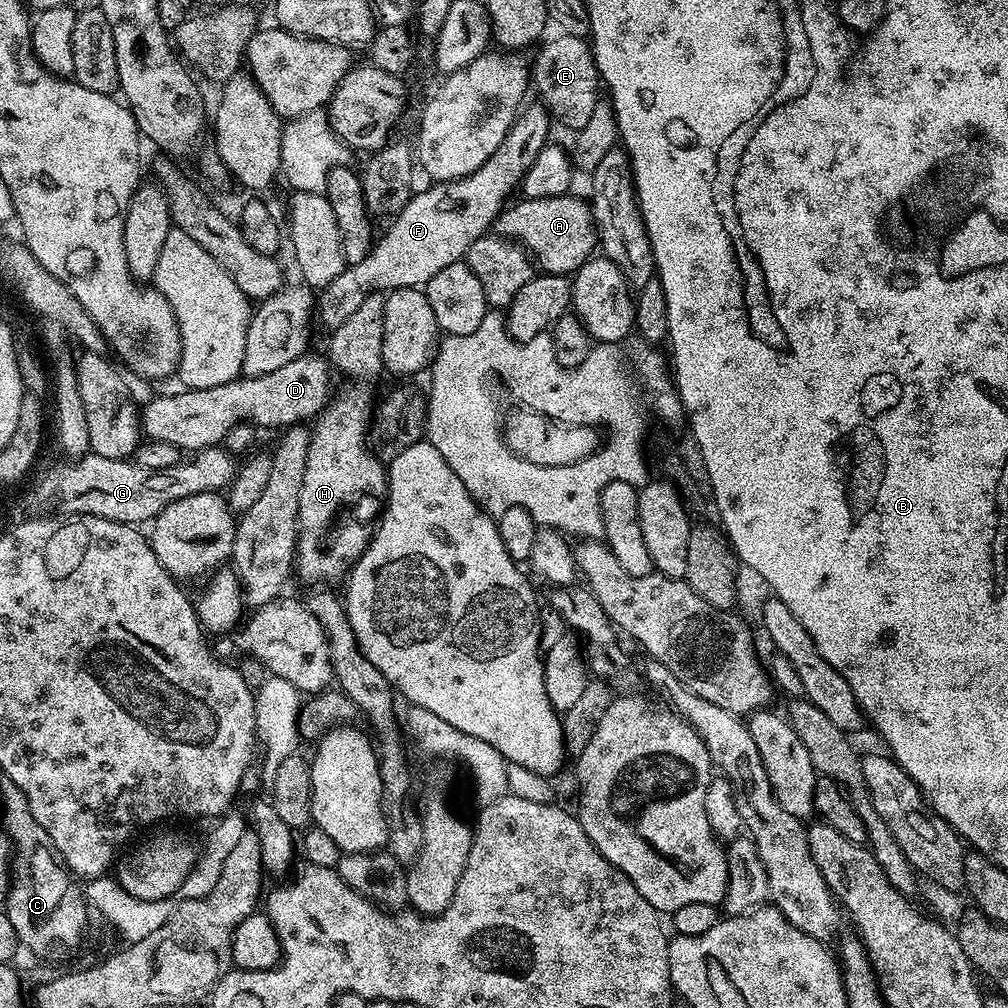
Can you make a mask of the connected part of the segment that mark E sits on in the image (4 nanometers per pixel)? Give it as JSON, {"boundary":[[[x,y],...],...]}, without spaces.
{"boundary":[[[556,34],[553,40],[547,40],[539,45],[541,48],[536,61],[531,61],[531,87],[540,95],[537,96],[539,103],[548,109],[549,117],[555,123],[557,120],[564,128],[579,130],[586,126],[595,104],[602,98],[602,81],[596,69],[596,60],[585,37]]]}

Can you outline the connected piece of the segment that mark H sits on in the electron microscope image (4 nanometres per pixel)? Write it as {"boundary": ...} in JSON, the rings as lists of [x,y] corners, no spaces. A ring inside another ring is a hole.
{"boundary":[[[375,292],[374,294],[370,294],[366,298],[366,302],[362,302],[362,306],[358,306],[358,310],[354,310],[354,314],[350,314],[350,318],[346,318],[346,322],[342,322],[342,326],[338,326],[337,328],[331,329],[330,336],[332,336],[332,341],[328,344],[328,352],[327,355],[330,357],[330,364],[333,369],[337,373],[340,372],[344,376],[349,376],[350,379],[356,380],[353,382],[353,384],[348,384],[345,386],[344,389],[341,390],[340,393],[337,391],[335,395],[329,399],[328,403],[325,404],[324,409],[320,412],[320,415],[315,417],[314,420],[314,427],[312,428],[312,437],[310,438],[310,446],[308,447],[308,453],[306,454],[306,478],[302,478],[302,494],[300,495],[300,501],[298,502],[298,518],[300,519],[300,534],[296,537],[296,563],[294,565],[295,571],[298,573],[300,572],[300,576],[304,580],[309,580],[310,583],[312,583],[312,586],[320,586],[323,585],[325,582],[332,582],[328,580],[340,580],[343,581],[345,577],[347,577],[351,567],[353,564],[355,564],[357,558],[364,553],[366,550],[366,546],[368,545],[369,540],[372,538],[372,533],[374,531],[374,525],[377,523],[378,517],[384,507],[384,502],[388,494],[388,474],[385,468],[385,465],[382,463],[379,456],[376,455],[375,452],[372,451],[370,447],[370,425],[372,423],[372,417],[374,415],[374,400],[372,404],[372,388],[370,385],[367,384],[364,380],[376,380],[380,376],[380,372],[383,373],[385,371],[384,363],[382,362],[382,322],[386,319],[386,302],[384,301],[385,293],[383,292]]]}

